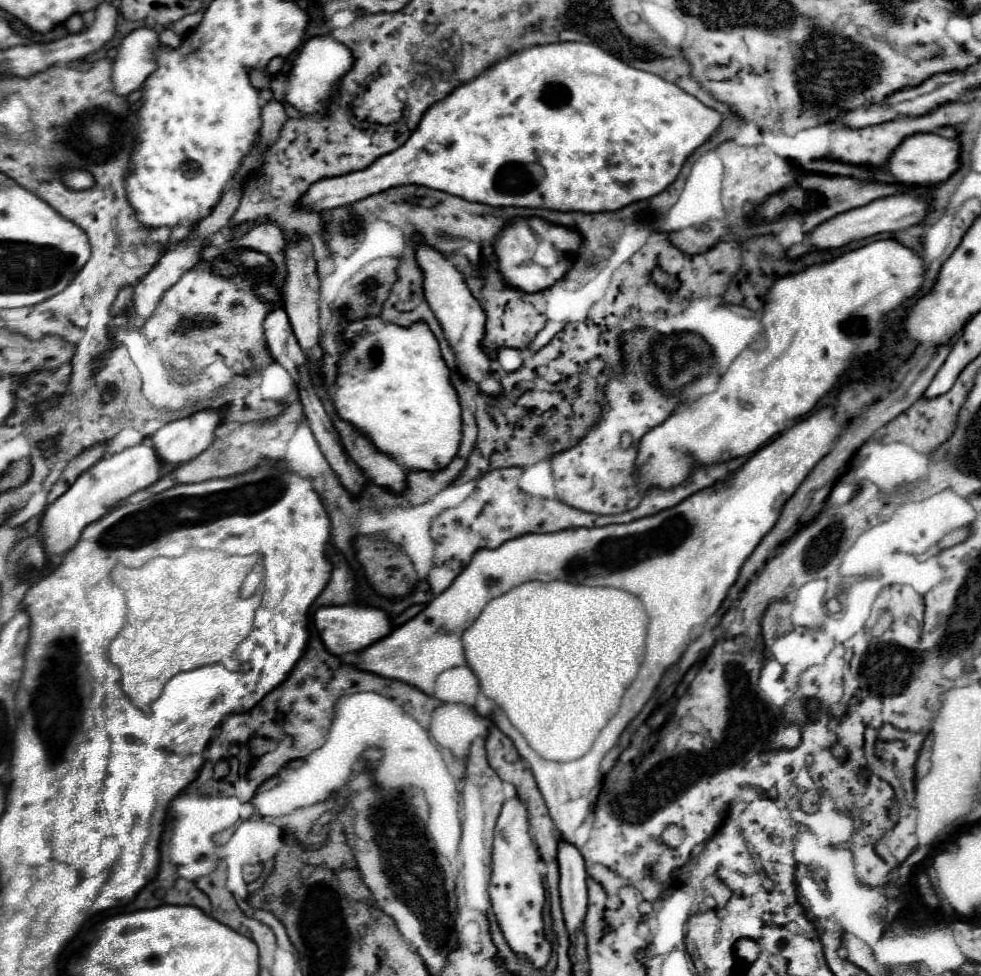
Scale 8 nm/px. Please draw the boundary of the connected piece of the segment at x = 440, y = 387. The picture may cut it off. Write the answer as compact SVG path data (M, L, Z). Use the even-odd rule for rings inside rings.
M363 317L341 323L339 339L349 343L337 361L337 379L329 399L337 415L363 431L377 451L391 455L403 463L405 471L441 471L457 455L461 443L461 407L455 387L451 385L451 369L441 357L439 343L425 321L401 327L381 317Z

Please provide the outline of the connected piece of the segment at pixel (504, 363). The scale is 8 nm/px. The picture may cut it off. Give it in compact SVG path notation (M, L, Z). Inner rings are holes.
M499 349L497 361L501 363L501 367L503 367L507 373L517 371L517 369L521 367L521 363L523 363L521 351L517 351L517 349Z

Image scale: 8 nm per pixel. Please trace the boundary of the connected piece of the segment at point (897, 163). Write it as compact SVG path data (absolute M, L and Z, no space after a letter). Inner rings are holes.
M917 133L907 137L889 157L889 173L903 185L937 185L947 181L959 169L961 143L957 139L947 139L937 133Z

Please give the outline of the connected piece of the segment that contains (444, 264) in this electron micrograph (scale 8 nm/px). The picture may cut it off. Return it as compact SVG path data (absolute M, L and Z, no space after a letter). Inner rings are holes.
M417 235L417 261L419 261L419 267L425 273L425 281L423 281L425 299L427 299L429 307L431 307L431 311L435 313L435 317L439 319L439 323L443 327L443 333L445 333L445 339L449 341L451 349L455 351L457 361L459 361L465 377L469 381L473 381L477 385L477 389L487 397L503 395L501 381L493 377L491 357L481 347L483 327L485 327L487 315L483 315L483 309L479 307L479 301L471 295L469 287L465 285L463 275L451 265L451 261L447 257L443 257L439 251L427 247L421 241L419 235Z

